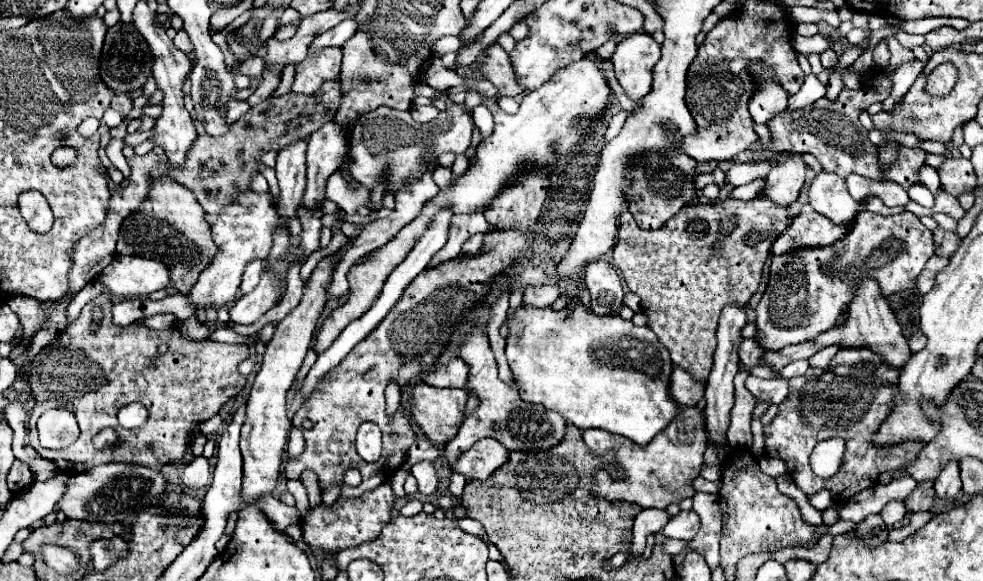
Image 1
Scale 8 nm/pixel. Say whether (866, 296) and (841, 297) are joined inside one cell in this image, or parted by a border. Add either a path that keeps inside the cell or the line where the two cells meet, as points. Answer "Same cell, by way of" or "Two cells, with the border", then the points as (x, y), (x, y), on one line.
Two cells, with the border (847, 313), (849, 305), (856, 297), (857, 287), (864, 280), (873, 280), (877, 283), (881, 295), (890, 303)

